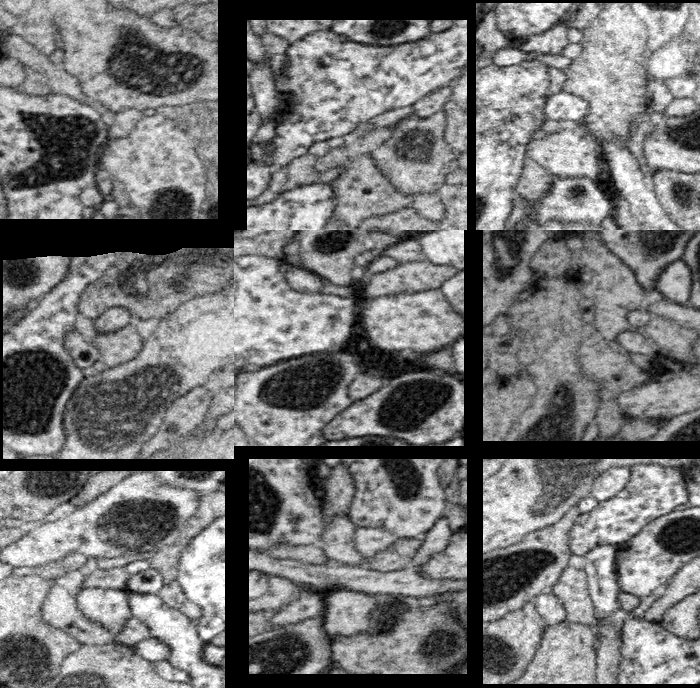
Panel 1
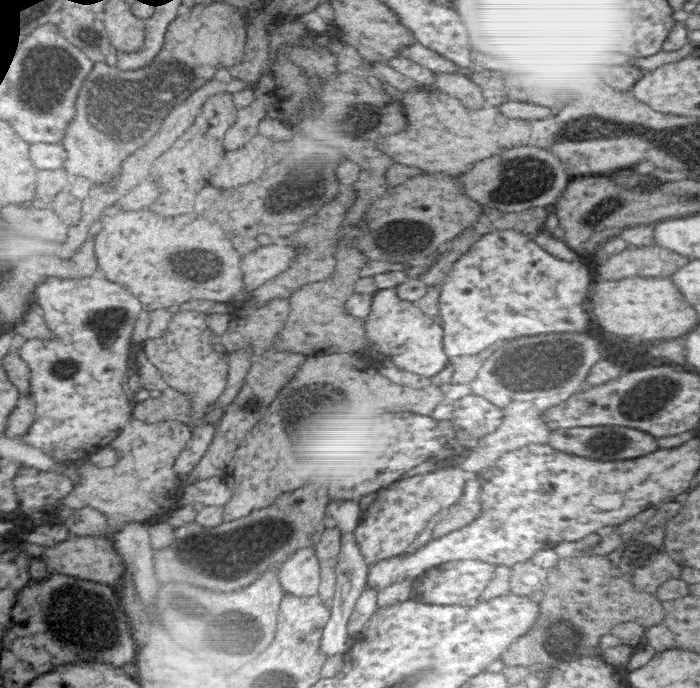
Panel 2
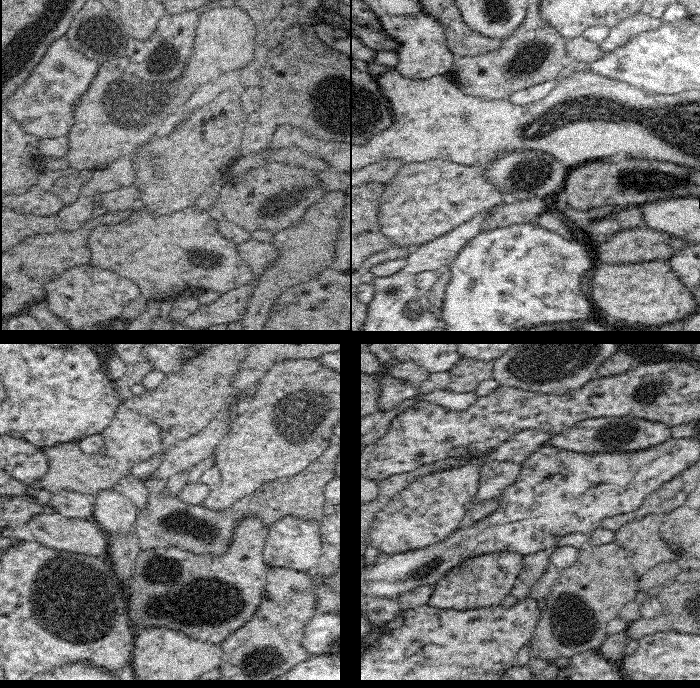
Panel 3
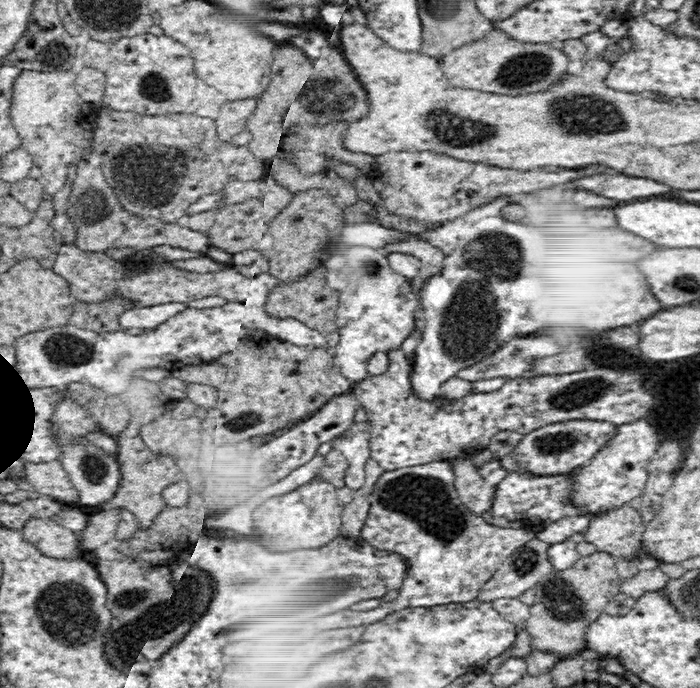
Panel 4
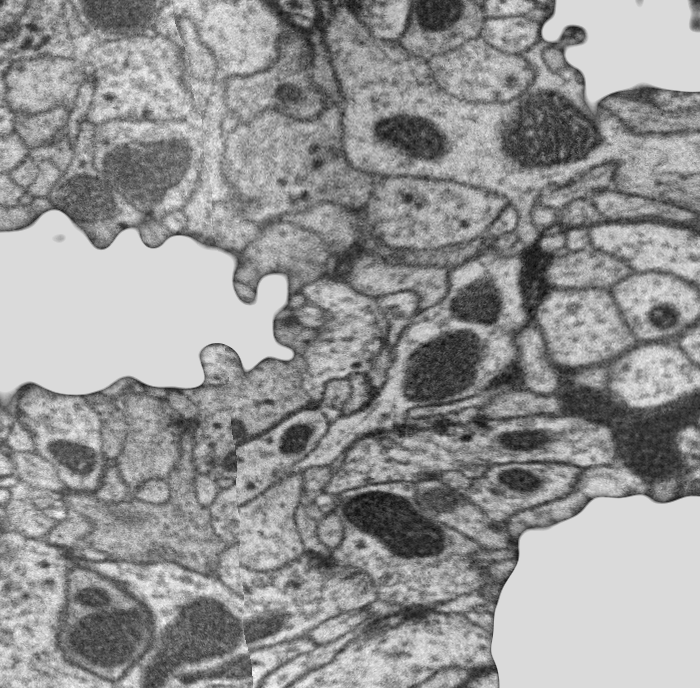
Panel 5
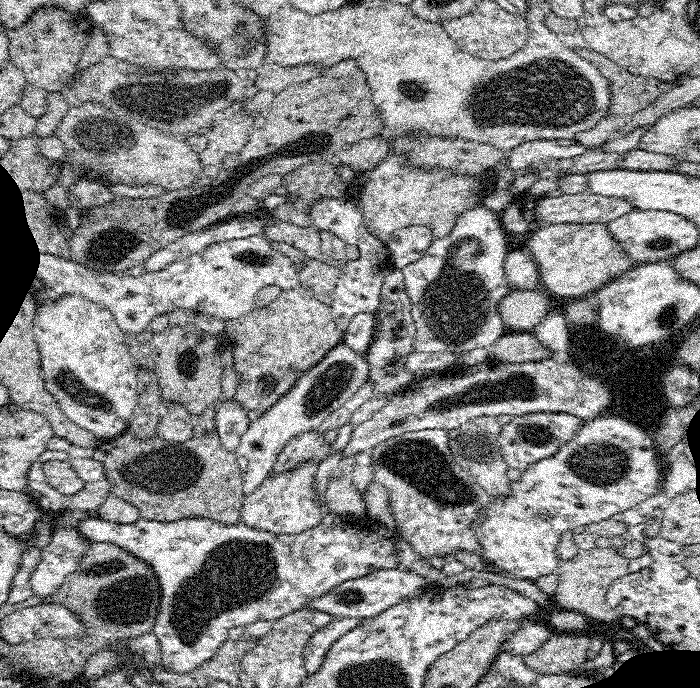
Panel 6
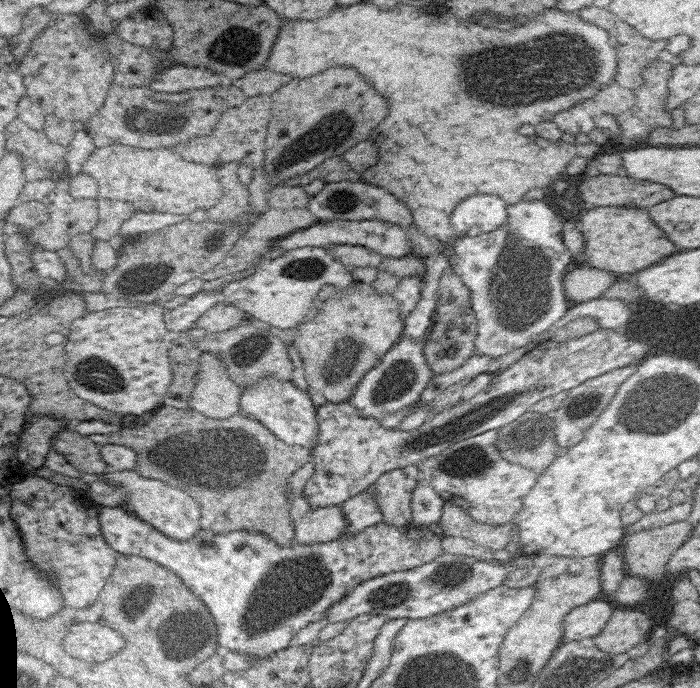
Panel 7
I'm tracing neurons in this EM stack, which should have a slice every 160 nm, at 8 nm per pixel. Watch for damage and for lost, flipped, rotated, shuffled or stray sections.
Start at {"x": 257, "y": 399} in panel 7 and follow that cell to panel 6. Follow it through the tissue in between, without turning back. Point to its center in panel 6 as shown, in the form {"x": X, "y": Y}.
{"x": 232, "y": 422}

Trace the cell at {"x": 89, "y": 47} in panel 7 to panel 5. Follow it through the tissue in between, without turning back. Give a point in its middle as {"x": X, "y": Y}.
{"x": 39, "y": 130}

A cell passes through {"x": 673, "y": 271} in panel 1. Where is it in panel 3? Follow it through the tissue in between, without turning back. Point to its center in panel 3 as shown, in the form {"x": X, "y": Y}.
{"x": 426, "y": 54}

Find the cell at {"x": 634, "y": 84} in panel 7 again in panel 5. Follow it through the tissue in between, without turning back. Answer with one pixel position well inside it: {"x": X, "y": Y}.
{"x": 642, "y": 118}

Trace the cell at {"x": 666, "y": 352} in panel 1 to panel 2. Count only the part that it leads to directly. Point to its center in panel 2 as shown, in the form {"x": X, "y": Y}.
{"x": 471, "y": 96}

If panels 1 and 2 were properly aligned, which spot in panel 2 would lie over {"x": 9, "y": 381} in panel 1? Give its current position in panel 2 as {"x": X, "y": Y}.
{"x": 33, "y": 72}

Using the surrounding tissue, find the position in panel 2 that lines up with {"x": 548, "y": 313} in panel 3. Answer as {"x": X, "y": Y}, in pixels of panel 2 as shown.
{"x": 534, "y": 325}

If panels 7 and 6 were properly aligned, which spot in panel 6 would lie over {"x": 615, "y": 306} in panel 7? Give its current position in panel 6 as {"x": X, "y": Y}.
{"x": 546, "y": 338}

